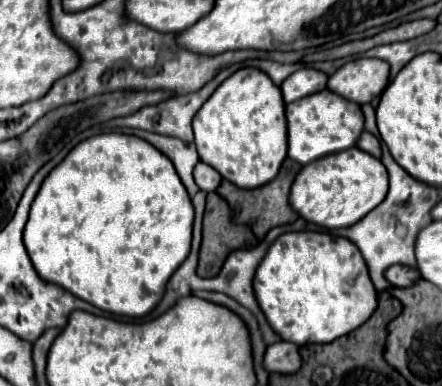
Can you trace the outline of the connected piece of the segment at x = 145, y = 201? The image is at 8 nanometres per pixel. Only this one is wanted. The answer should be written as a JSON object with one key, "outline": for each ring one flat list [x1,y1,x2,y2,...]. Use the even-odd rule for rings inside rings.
{"outline":[[98,134,76,144,44,178,24,228,24,246,36,272,74,296,120,316,144,316,164,296,174,270,186,260,192,242,194,206,168,156,138,136]]}

